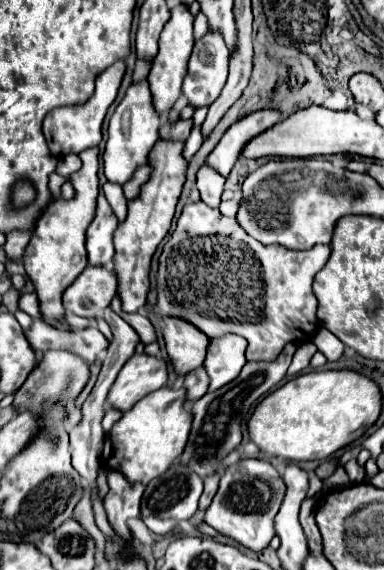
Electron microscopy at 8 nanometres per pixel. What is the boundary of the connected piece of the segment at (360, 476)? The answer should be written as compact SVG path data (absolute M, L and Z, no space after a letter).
M349 460L345 464L345 470L347 470L351 482L363 482L365 480L365 468L357 460Z

